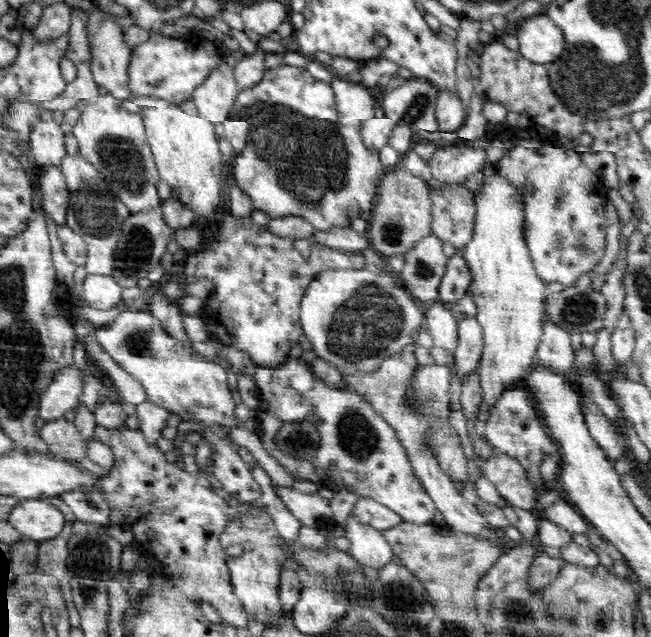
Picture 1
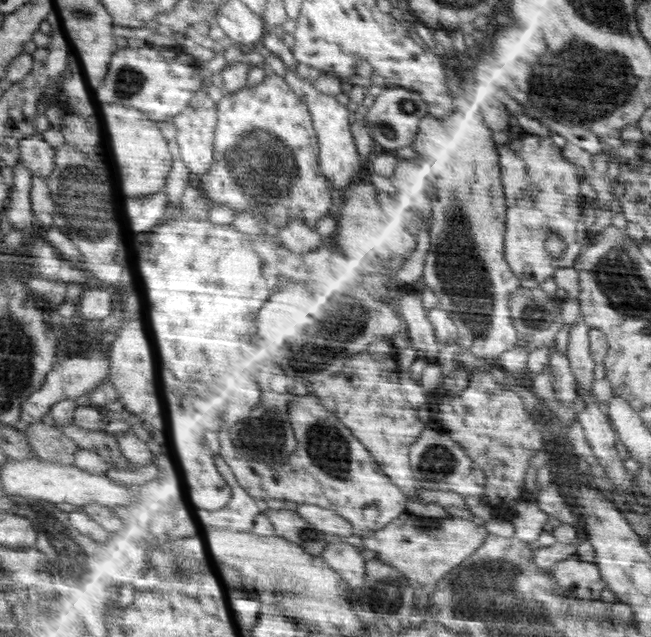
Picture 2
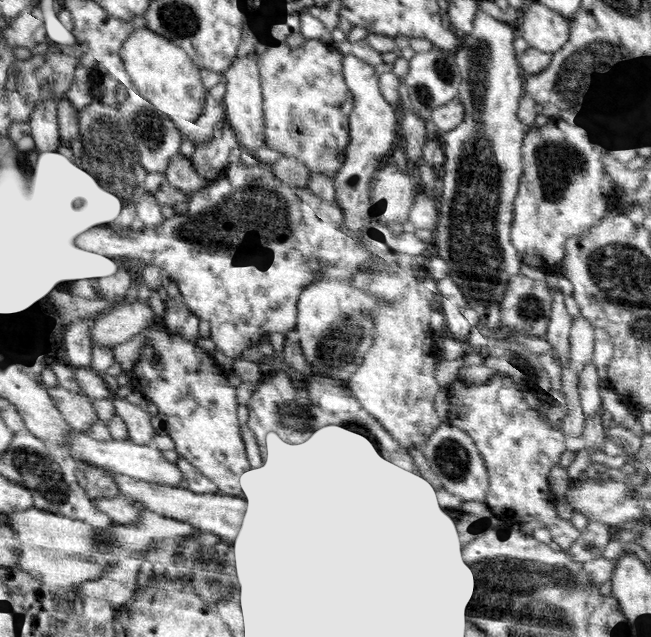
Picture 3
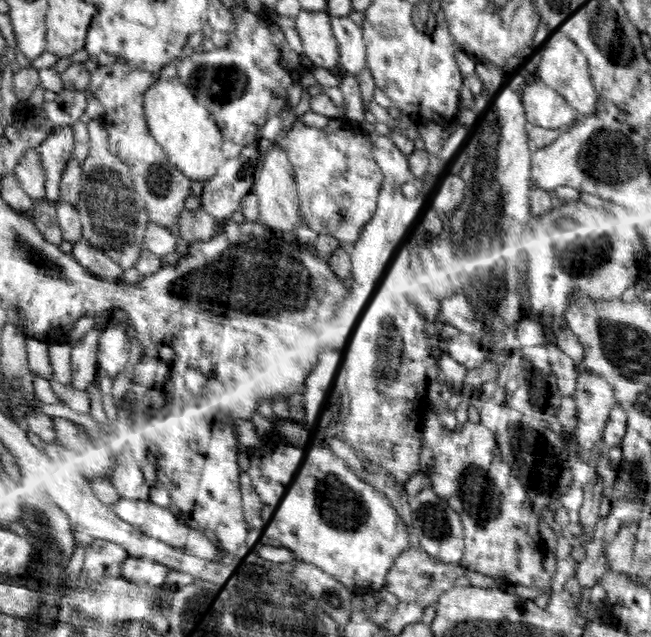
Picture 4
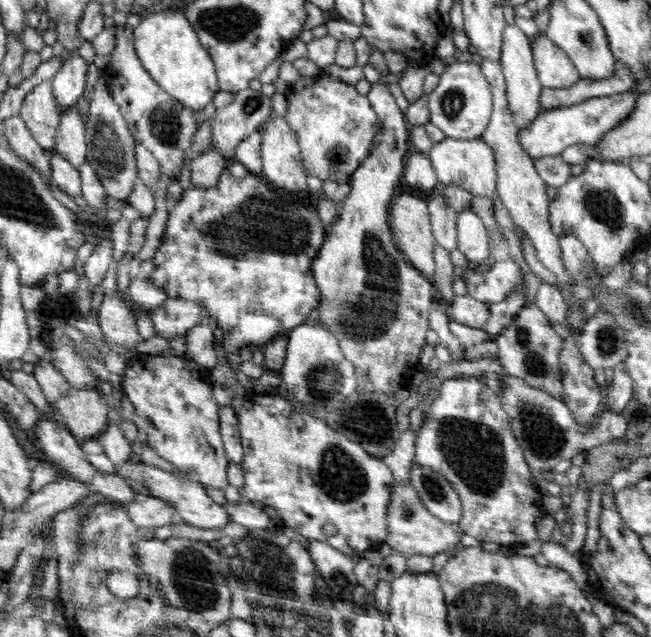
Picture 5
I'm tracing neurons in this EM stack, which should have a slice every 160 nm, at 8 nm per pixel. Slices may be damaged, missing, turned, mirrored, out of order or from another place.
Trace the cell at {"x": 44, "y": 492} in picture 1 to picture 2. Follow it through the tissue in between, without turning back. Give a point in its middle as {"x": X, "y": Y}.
{"x": 30, "y": 478}

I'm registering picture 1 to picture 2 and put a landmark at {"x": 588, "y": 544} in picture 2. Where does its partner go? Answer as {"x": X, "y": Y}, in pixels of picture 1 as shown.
{"x": 614, "y": 547}

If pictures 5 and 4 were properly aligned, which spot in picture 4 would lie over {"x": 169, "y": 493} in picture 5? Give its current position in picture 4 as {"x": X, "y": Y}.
{"x": 183, "y": 540}

